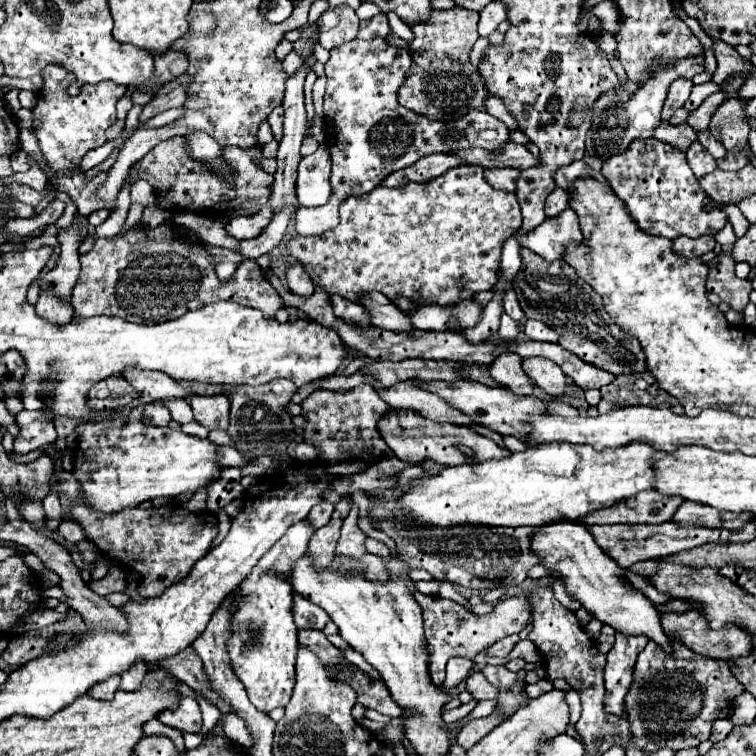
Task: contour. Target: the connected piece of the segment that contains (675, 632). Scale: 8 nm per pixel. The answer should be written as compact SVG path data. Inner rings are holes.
M690 608L688 612L682 612L682 614L660 612L660 624L668 636L680 640L684 646L692 648L696 654L702 654L702 656L728 660L728 658L746 656L752 650L750 636L744 630L740 630L738 626L722 626L720 630L712 630L708 622L704 622L704 614L700 614L700 610L696 608Z

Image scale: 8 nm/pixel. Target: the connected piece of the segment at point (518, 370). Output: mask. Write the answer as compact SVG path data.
M504 352L490 366L490 376L498 386L502 386L502 388L506 388L506 390L510 390L514 394L532 396L534 386L532 386L530 378L524 374L524 370L520 366L520 360L522 358L518 354Z

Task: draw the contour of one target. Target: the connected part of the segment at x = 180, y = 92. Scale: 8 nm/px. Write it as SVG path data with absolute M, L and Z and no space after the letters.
M182 74L178 76L174 82L168 82L162 90L160 90L160 98L154 98L150 104L144 106L142 114L140 114L140 122L148 122L150 118L154 118L156 114L170 110L170 108L180 108L186 102L186 82L190 76Z

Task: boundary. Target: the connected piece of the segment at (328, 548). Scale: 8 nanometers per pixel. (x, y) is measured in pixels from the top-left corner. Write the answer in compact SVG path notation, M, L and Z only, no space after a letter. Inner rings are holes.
M346 496L344 500L340 500L336 504L336 510L332 514L332 520L324 528L316 530L312 534L312 538L310 538L308 550L312 550L312 562L316 562L316 566L328 566L328 562L332 562L332 554L334 554L336 542L340 538L342 522L344 522L344 518L350 512L348 500L350 500L350 496Z

